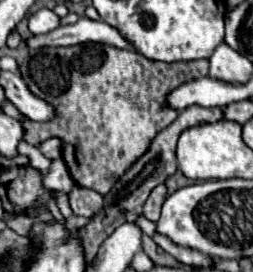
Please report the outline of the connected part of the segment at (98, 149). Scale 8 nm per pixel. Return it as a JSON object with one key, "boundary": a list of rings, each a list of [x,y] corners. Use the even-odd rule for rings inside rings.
{"boundary":[[[90,43],[90,45],[74,45],[74,47],[42,47],[20,65],[20,73],[30,93],[48,101],[56,111],[56,117],[46,123],[22,121],[24,127],[22,139],[30,145],[38,145],[38,141],[44,141],[46,137],[56,137],[56,135],[62,137],[64,141],[62,157],[68,165],[72,179],[80,187],[88,187],[106,195],[114,187],[114,183],[150,149],[152,139],[176,119],[178,113],[174,113],[172,109],[162,109],[162,97],[166,97],[170,89],[182,85],[182,81],[206,77],[208,59],[178,61],[166,65],[160,61],[150,61],[132,49],[118,49],[112,45]]]}

